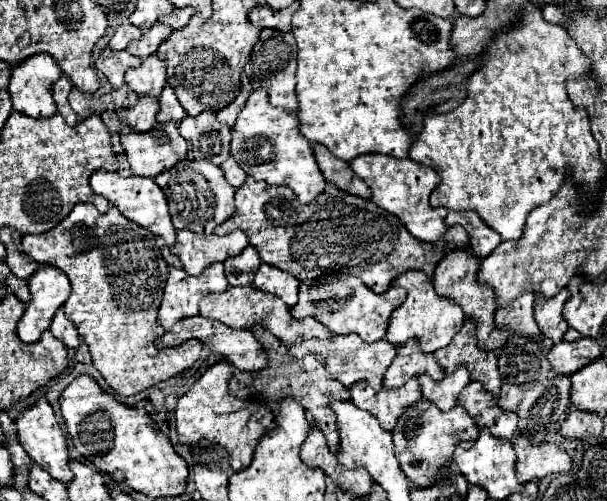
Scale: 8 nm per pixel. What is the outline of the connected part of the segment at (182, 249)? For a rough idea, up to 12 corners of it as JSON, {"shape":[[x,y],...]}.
{"shape":[[243,230],[227,236],[177,232],[171,248],[191,276],[249,246]]}

